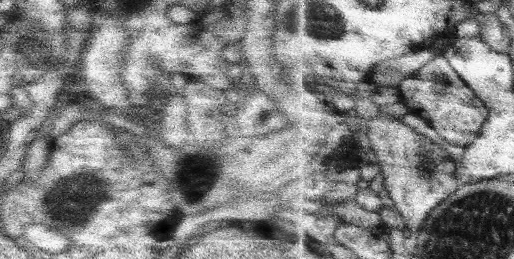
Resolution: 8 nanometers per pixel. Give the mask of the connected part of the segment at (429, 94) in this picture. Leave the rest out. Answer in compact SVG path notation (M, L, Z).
M439 54L411 78L406 78L399 87L402 100L408 105L408 112L421 116L436 128L443 138L459 146L473 144L482 133L483 124L490 117L490 107L453 69L445 55Z

